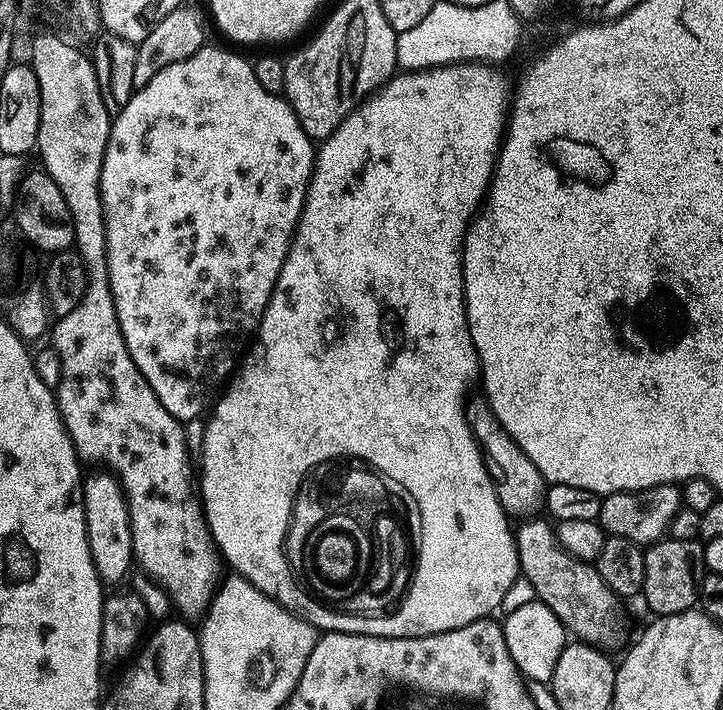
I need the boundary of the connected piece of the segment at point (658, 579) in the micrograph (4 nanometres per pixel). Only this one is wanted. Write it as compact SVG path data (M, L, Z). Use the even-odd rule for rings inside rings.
M661 538L644 548L646 578L642 600L656 616L669 616L695 609L700 591L704 549L696 540Z

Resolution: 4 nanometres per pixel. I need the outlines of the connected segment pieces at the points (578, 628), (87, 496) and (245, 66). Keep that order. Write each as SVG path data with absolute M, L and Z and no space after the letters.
M528 518L523 521L521 528L515 529L516 553L518 554L518 562L520 563L520 575L527 578L530 586L534 586L536 591L536 599L541 604L550 606L550 610L554 610L554 614L564 623L565 629L569 633L572 632L577 641L585 644L594 644L604 650L613 650L624 640L624 612L620 609L622 604L621 597L605 586L602 578L595 570L591 563L583 560L575 560L572 555L563 548L556 540L556 534L553 525L544 518Z
M104 470L97 472L100 472L97 476L92 476L89 480L87 477L83 481L86 538L90 546L90 558L101 584L111 586L126 579L128 571L134 568L130 514L124 492L116 477Z
M205 46L190 58L174 62L174 66L166 66L166 70L158 70L158 74L154 74L146 86L133 91L124 109L115 113L100 175L112 297L126 350L130 350L130 358L134 358L146 382L150 382L154 394L158 394L158 402L170 410L174 419L189 422L204 407L209 407L218 389L233 375L242 349L259 329L288 247L292 244L292 236L296 233L296 224L300 220L300 211L304 208L304 199L308 193L308 181L312 179L313 163L313 141L302 130L287 99L283 95L275 96L262 90L258 78L254 78L252 64L224 48Z

